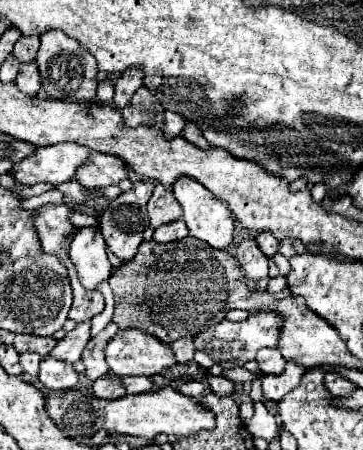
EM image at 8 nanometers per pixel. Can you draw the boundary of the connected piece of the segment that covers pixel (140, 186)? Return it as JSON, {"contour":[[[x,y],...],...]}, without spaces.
{"contour":[[[139,180],[133,184],[133,188],[129,192],[123,192],[119,198],[111,200],[111,204],[99,214],[99,228],[101,228],[101,234],[109,246],[109,250],[121,260],[121,262],[129,262],[139,244],[143,242],[143,232],[149,228],[149,218],[147,218],[147,200],[149,200],[149,194],[153,190],[153,182],[151,180]]]}

